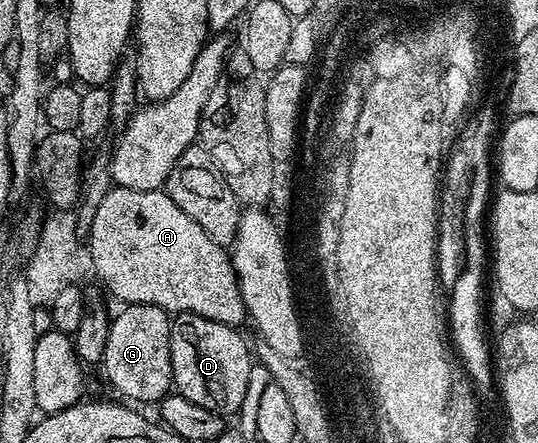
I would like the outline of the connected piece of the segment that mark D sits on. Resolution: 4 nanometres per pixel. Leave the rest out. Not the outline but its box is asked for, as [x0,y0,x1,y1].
[170,311,252,417]

